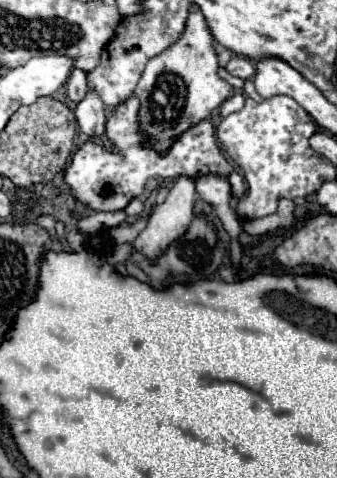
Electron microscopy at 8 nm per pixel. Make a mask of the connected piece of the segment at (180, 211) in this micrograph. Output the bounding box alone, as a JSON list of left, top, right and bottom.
[108,178,196,266]

